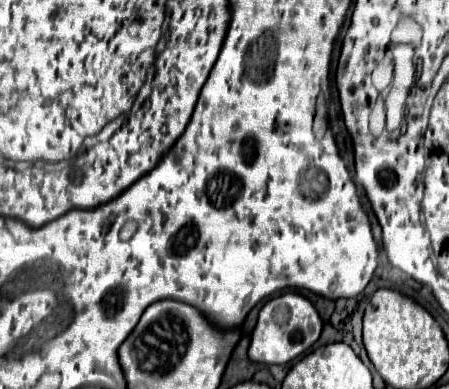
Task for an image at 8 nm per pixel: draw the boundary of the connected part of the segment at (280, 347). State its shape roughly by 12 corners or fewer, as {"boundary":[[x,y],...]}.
{"boundary":[[292,292],[258,314],[250,362],[286,364],[322,332],[310,300]]}

